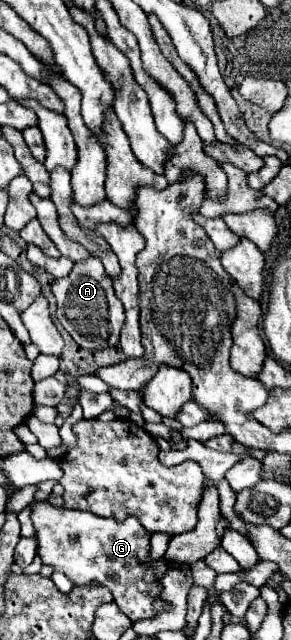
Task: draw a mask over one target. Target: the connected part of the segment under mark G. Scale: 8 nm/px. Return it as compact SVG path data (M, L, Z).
M49 500L31 502L31 522L39 542L43 564L51 564L63 572L73 584L103 584L111 590L113 600L133 622L149 618L165 608L165 602L155 600L159 582L145 584L143 574L149 566L149 538L147 530L127 518L127 522L111 522L111 518L99 518L95 514L57 508Z

